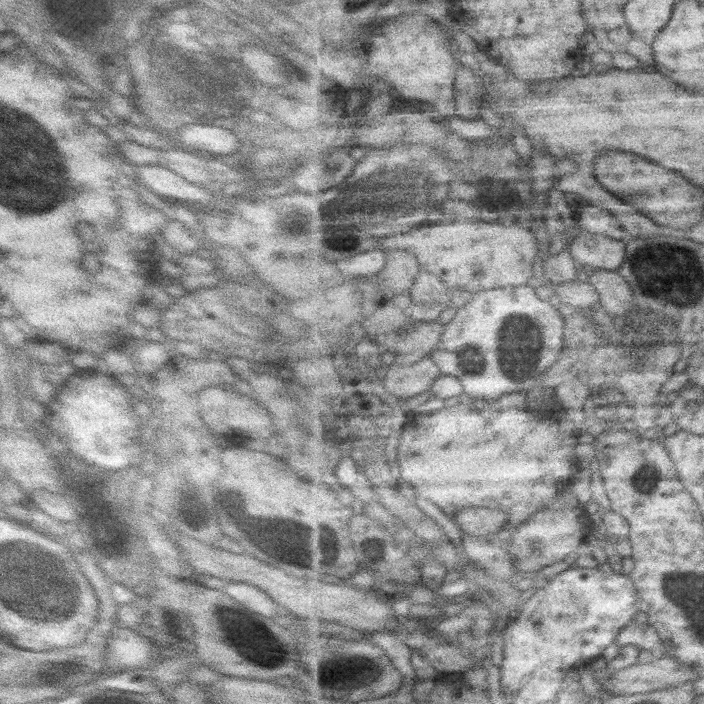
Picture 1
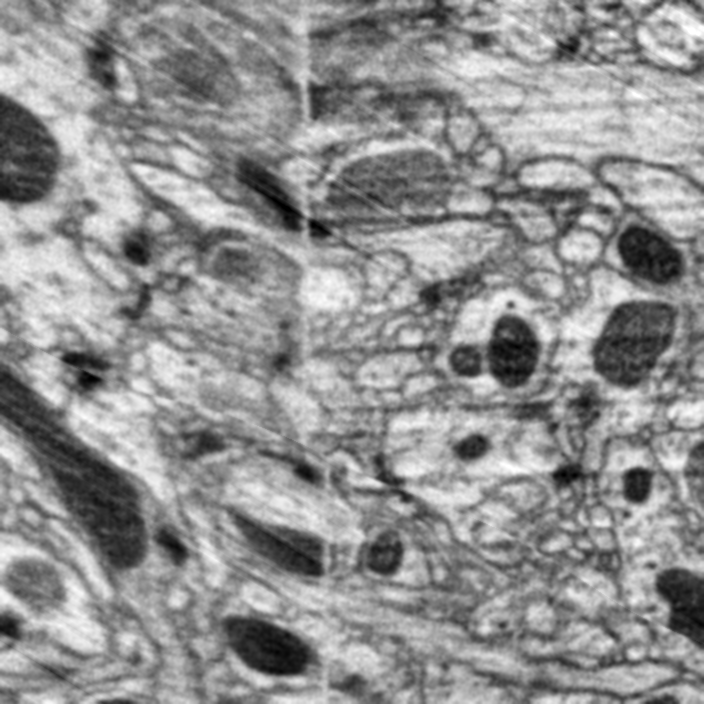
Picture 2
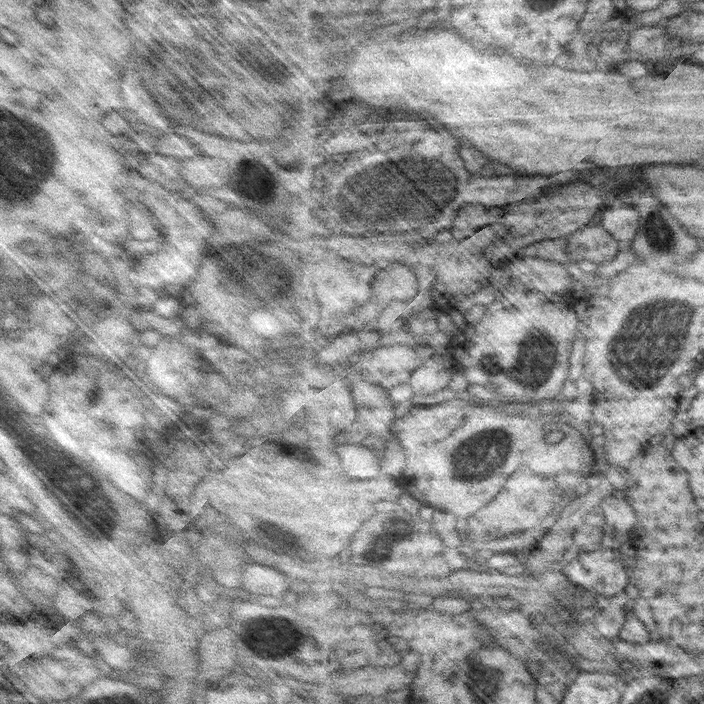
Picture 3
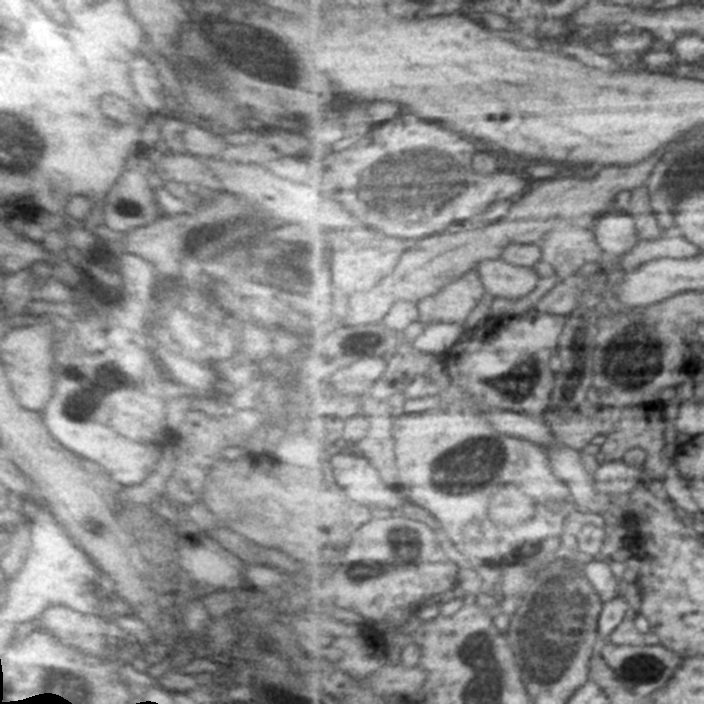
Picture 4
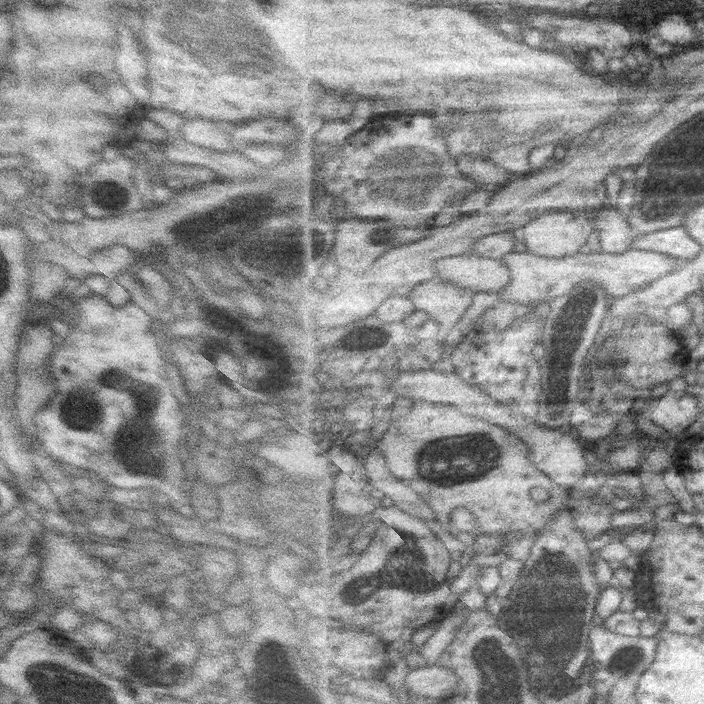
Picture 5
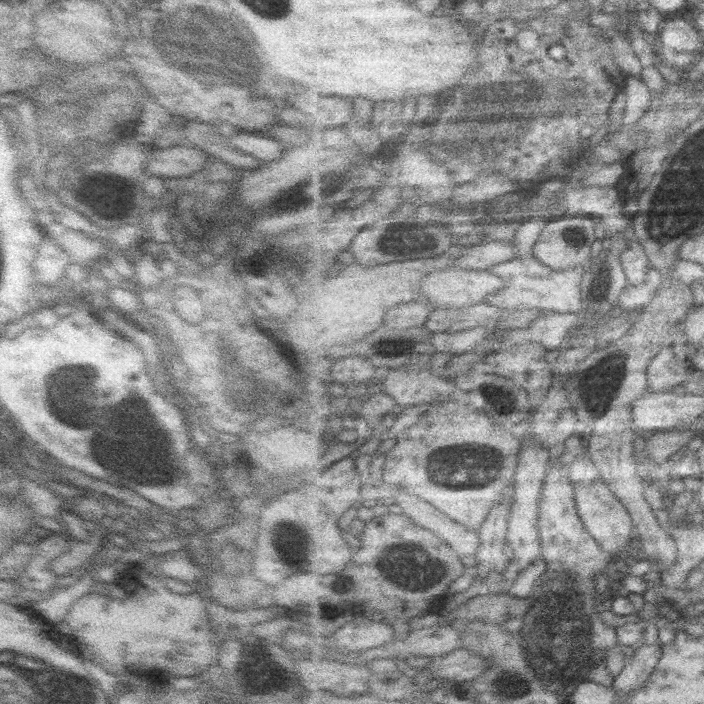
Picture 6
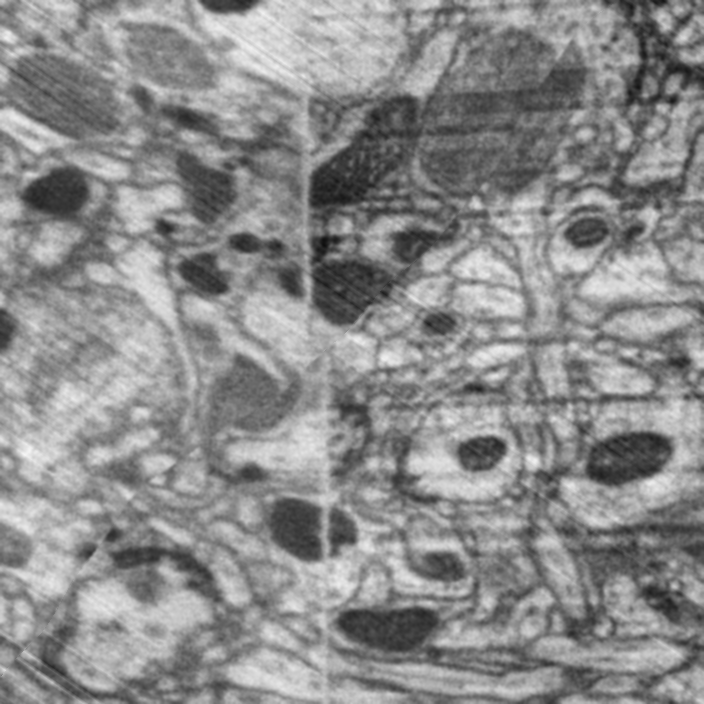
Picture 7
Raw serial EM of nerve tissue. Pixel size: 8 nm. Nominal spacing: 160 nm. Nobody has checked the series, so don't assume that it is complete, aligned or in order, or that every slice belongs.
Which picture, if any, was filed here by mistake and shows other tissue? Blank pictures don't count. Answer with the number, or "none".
none

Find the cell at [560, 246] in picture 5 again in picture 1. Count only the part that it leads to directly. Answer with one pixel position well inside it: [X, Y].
[602, 253]

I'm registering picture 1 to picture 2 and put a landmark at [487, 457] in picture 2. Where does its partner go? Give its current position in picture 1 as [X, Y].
[498, 462]

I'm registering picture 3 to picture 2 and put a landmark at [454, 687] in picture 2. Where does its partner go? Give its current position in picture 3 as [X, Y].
[452, 674]

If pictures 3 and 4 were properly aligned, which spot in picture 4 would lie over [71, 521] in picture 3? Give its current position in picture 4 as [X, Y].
[80, 513]

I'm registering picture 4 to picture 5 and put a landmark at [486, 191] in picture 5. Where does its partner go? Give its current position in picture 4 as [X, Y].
[495, 199]

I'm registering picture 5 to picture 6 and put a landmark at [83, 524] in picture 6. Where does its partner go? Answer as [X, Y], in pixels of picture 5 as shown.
[92, 532]

